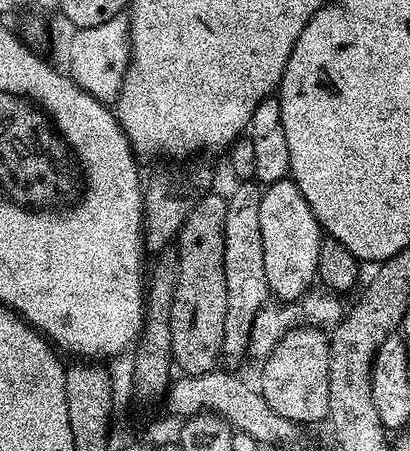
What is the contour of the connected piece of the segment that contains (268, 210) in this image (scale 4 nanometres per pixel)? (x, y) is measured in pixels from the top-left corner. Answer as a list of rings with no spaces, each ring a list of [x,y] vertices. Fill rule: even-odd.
[[[292,179],[276,181],[262,188],[259,231],[263,235],[263,271],[267,271],[270,294],[281,303],[301,301],[310,292],[309,284],[314,284],[317,275],[323,230],[307,199],[303,199],[303,191],[299,191]]]

